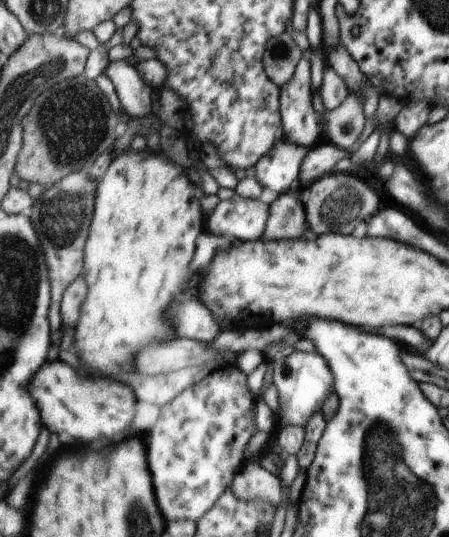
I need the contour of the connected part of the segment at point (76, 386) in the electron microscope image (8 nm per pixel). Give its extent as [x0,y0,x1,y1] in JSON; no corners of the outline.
[27,361,133,443]

